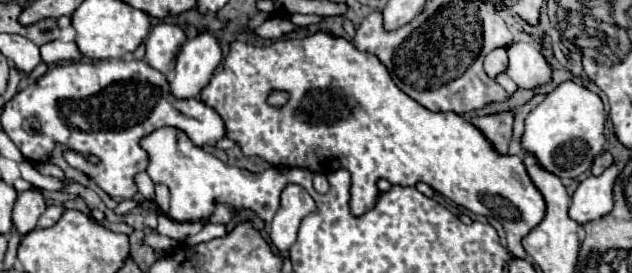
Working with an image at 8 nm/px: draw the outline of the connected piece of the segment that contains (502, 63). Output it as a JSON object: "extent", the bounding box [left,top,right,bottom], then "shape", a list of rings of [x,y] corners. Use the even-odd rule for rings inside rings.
{"extent":[484,48,508,78],"shape":[[[494,48],[494,50],[488,52],[486,58],[484,58],[484,68],[486,68],[486,72],[490,74],[490,78],[494,78],[496,74],[504,72],[504,70],[506,70],[506,64],[508,64],[506,48]]]}

